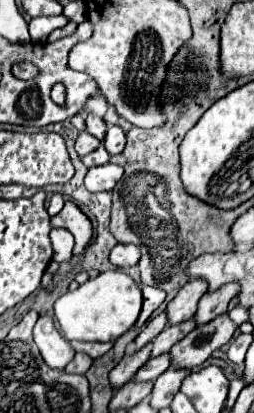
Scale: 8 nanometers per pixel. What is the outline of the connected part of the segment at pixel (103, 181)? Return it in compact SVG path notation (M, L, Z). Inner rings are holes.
M105 163L89 169L89 173L85 175L85 187L89 191L111 191L121 177L123 177L123 167Z

